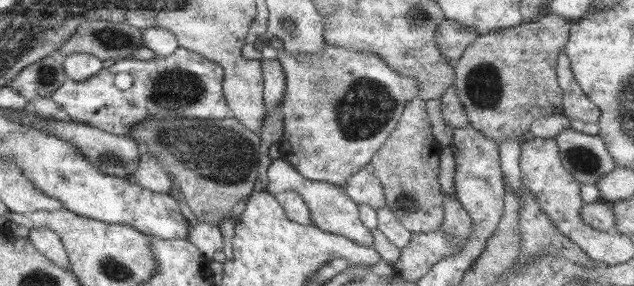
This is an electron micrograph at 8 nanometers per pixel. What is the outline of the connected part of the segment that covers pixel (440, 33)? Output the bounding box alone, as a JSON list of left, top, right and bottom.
[434,18,478,62]

